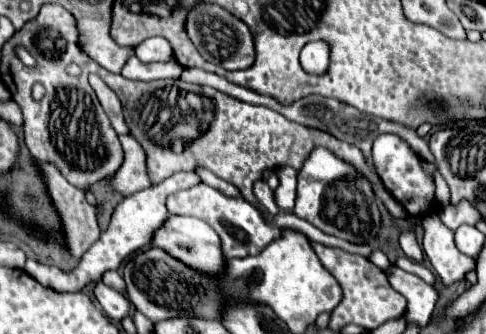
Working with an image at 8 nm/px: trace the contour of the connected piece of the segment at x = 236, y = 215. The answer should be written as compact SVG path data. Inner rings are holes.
M197 184L191 190L183 190L183 192L177 192L175 196L169 196L167 208L169 208L169 214L195 216L195 218L207 222L219 234L221 250L223 250L223 256L227 256L227 258L255 256L267 244L271 244L273 240L277 240L281 236L281 230L277 226L273 226L271 220L267 220L257 206L249 204L243 198L227 198L207 184Z

